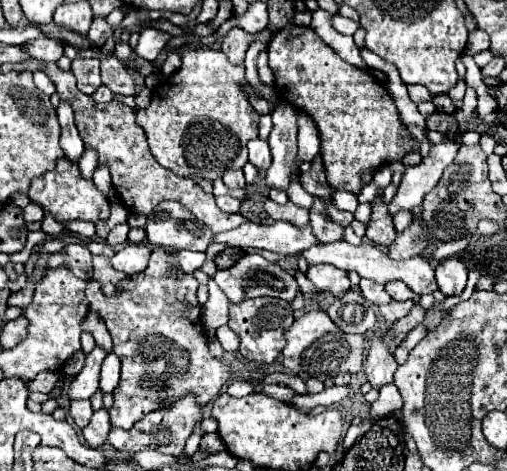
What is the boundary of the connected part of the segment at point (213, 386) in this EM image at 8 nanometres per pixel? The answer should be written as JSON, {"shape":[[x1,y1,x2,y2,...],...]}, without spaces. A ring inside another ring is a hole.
{"shape":[[152,249,144,273,132,275,120,283,122,293,106,297,98,281,90,281,86,297,96,309,114,341,114,353,122,359,120,383,114,389,114,407,110,409,112,427,132,429,146,413,158,409,166,399,172,401,182,393,196,393,198,403,206,405,234,377,224,359,216,359,208,349,208,339,200,323,200,303,196,301,198,281,194,275,178,273,166,249],[152,355,152,359,144,357]]}

